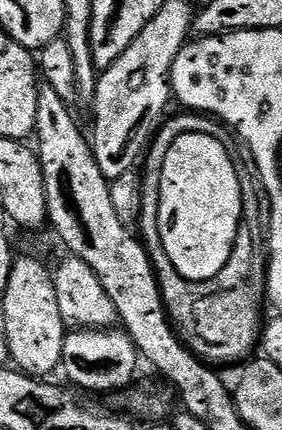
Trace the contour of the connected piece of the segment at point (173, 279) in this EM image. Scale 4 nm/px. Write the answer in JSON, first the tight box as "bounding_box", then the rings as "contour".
{"bounding_box":[138,111,251,293],"contour":[[[191,111],[180,113],[174,117],[170,116],[163,125],[160,126],[158,133],[152,138],[151,144],[148,146],[148,151],[143,161],[143,170],[140,180],[140,216],[138,225],[141,229],[139,232],[141,241],[145,250],[149,254],[149,258],[154,267],[158,285],[167,285],[167,293],[179,293],[179,289],[183,289],[183,285],[190,285],[191,280],[185,279],[173,266],[169,260],[169,255],[166,255],[164,244],[161,242],[160,235],[160,189],[161,189],[161,171],[164,170],[164,163],[169,149],[173,143],[177,141],[183,134],[197,133],[207,134],[211,138],[221,142],[229,153],[230,159],[233,161],[233,167],[240,173],[245,173],[250,170],[251,163],[244,155],[242,144],[240,143],[234,132],[227,128],[222,122],[206,114],[196,114]]]}

